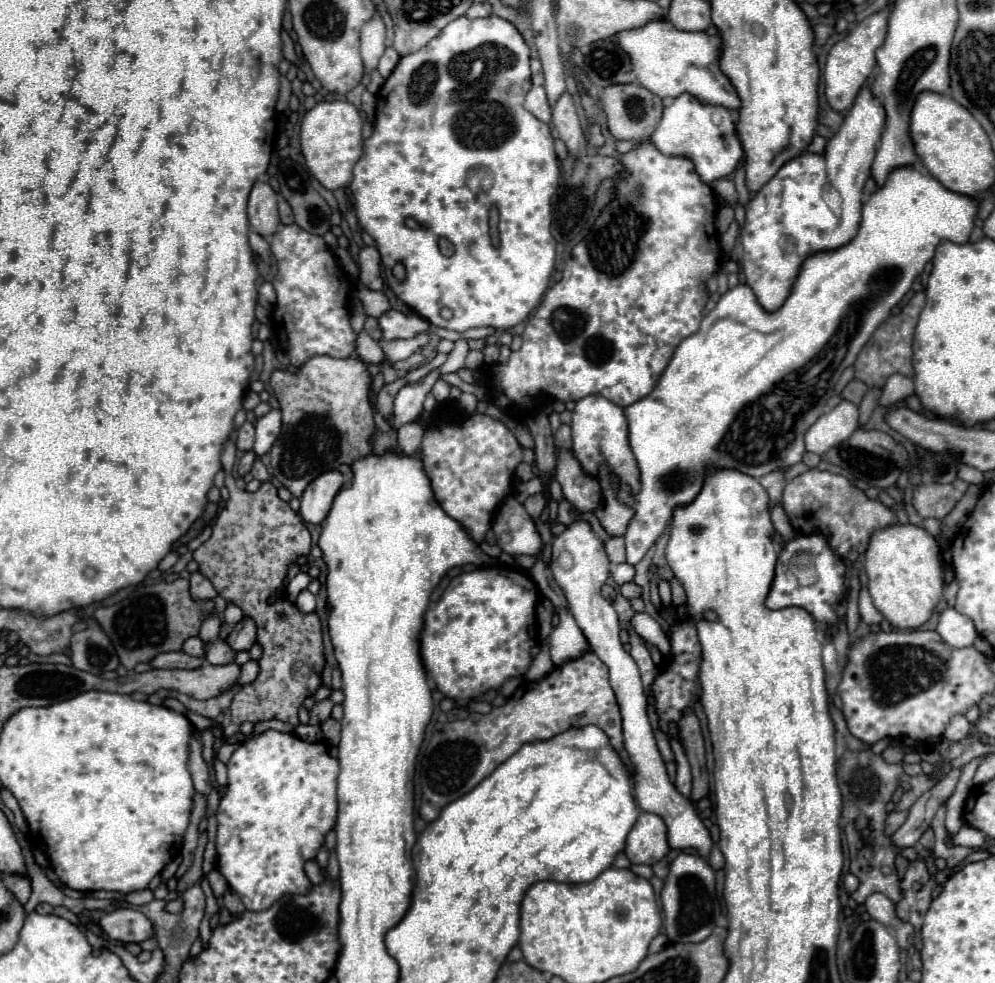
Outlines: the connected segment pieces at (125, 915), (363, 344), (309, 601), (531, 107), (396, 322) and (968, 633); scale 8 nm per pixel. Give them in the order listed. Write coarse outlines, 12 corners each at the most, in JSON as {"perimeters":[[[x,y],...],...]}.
{"perimeters":[[[118,908],[100,926],[108,938],[144,942],[154,934],[142,912]],[[366,330],[358,334],[356,356],[366,364],[384,360],[384,352]],[[302,590],[296,598],[300,612],[312,612],[316,606],[314,594]],[[532,86],[524,108],[550,122],[550,106],[542,86]],[[388,310],[380,318],[384,340],[414,338],[428,330],[416,312]],[[954,608],[940,614],[936,632],[952,648],[972,646],[972,620]]]}

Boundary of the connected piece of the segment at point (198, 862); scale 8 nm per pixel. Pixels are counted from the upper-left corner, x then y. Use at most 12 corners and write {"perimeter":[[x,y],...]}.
{"perimeter":[[206,832],[200,834],[194,862],[180,878],[178,894],[194,882],[202,882],[202,856],[206,848]]}

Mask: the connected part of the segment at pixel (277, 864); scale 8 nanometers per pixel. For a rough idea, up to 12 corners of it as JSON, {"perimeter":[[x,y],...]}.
{"perimeter":[[266,730],[228,760],[218,872],[246,910],[312,888],[334,828],[326,742]]}

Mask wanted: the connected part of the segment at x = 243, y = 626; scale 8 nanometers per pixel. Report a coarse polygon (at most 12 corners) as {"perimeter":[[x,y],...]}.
{"perimeter":[[242,618],[230,632],[232,650],[250,650],[256,624]]}

